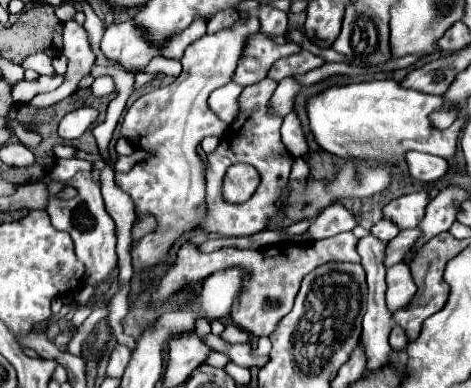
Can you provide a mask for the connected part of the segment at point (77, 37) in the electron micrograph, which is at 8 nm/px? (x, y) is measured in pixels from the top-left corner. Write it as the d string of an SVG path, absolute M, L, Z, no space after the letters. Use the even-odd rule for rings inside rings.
M74 20L64 23L62 54L69 58L69 66L67 66L67 72L65 72L65 82L49 94L35 96L29 102L29 106L43 108L43 106L51 106L51 104L61 102L63 98L71 96L77 90L81 78L85 78L87 72L91 70L91 66L95 62L95 54L89 48L89 40L87 40L87 34L85 34L83 26Z

